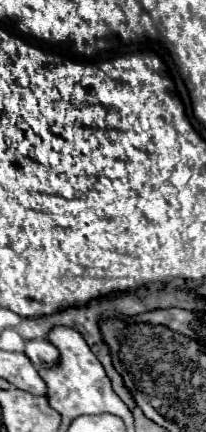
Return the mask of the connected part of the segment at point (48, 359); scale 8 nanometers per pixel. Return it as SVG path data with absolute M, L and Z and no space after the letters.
M30 339L24 343L24 353L34 363L34 367L50 367L58 359L58 349L46 339Z

